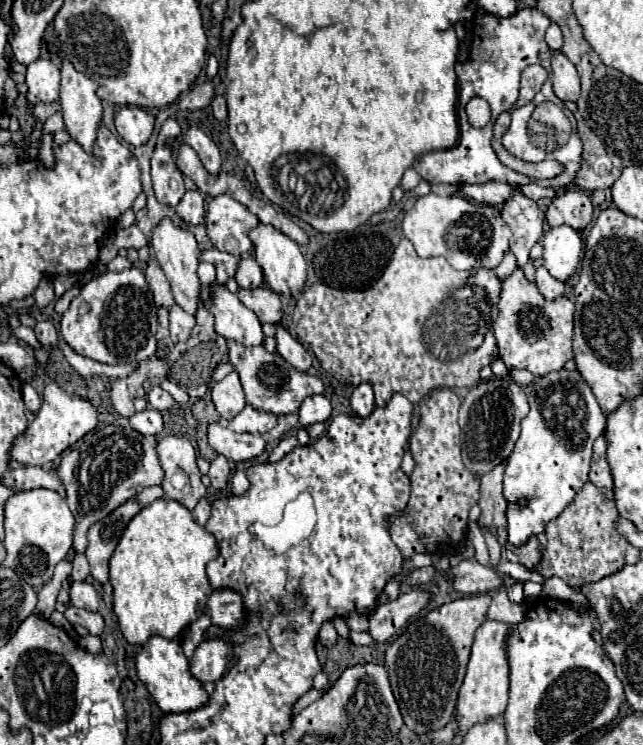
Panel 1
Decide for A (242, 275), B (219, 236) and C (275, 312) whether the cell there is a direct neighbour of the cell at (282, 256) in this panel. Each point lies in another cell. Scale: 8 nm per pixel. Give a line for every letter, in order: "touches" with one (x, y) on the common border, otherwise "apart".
A: touches (260, 267)
B: touches (251, 239)
C: touches (272, 289)

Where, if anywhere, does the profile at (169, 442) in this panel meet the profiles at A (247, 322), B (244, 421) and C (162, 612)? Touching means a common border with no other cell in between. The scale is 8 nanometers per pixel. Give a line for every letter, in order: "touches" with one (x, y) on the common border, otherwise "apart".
A: apart
B: apart
C: touches (179, 503)

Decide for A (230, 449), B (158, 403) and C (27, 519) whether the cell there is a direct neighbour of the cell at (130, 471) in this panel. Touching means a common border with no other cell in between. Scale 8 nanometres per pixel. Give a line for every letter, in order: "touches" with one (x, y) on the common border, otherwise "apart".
A: apart
B: apart
C: touches (74, 519)

